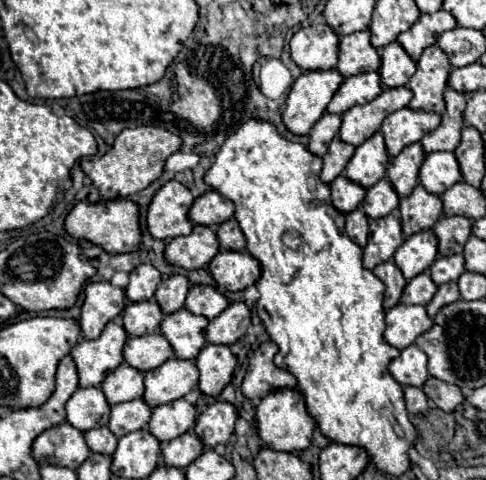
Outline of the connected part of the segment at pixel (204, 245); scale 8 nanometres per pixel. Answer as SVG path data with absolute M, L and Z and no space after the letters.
M193 226L189 236L179 236L167 242L165 260L185 270L197 270L207 266L217 252L219 242L215 230L209 226Z

